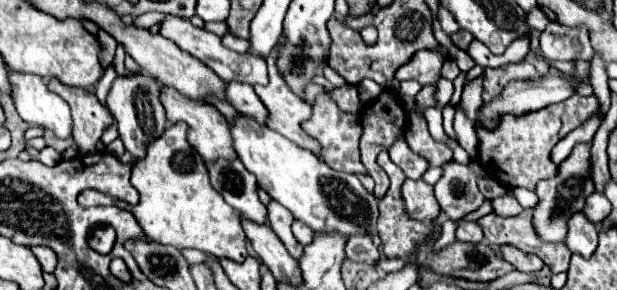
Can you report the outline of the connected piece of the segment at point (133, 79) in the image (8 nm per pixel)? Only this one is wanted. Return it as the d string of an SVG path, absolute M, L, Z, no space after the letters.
M143 72L137 74L125 74L117 76L109 94L107 94L107 108L117 120L119 126L119 138L123 140L125 148L133 154L133 158L143 158L145 144L157 138L165 130L165 108L159 100L161 94L161 82L157 78L151 78Z

